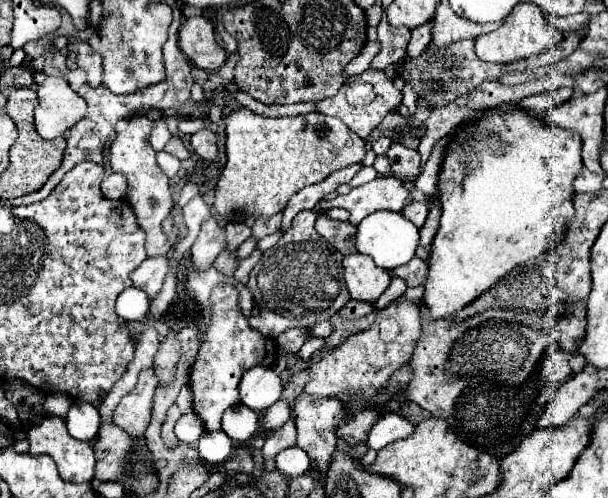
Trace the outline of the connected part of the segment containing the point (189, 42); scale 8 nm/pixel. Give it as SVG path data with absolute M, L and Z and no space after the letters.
M191 17L179 29L179 47L195 67L205 71L219 69L227 55L217 45L213 35L213 25L205 17Z

